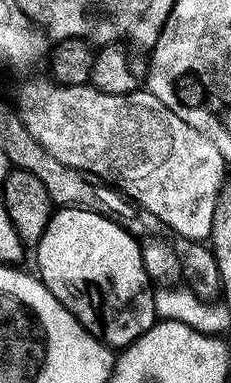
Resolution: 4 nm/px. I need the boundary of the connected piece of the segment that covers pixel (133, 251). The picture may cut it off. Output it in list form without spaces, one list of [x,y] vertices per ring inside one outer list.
[[[63,207],[54,210],[43,237],[35,245],[35,251],[37,251],[35,271],[43,286],[91,334],[100,337],[110,348],[129,347],[139,337],[143,337],[147,329],[153,327],[157,319],[157,310],[153,308],[154,292],[143,269],[141,244],[138,236],[132,235],[115,220],[88,207]]]

